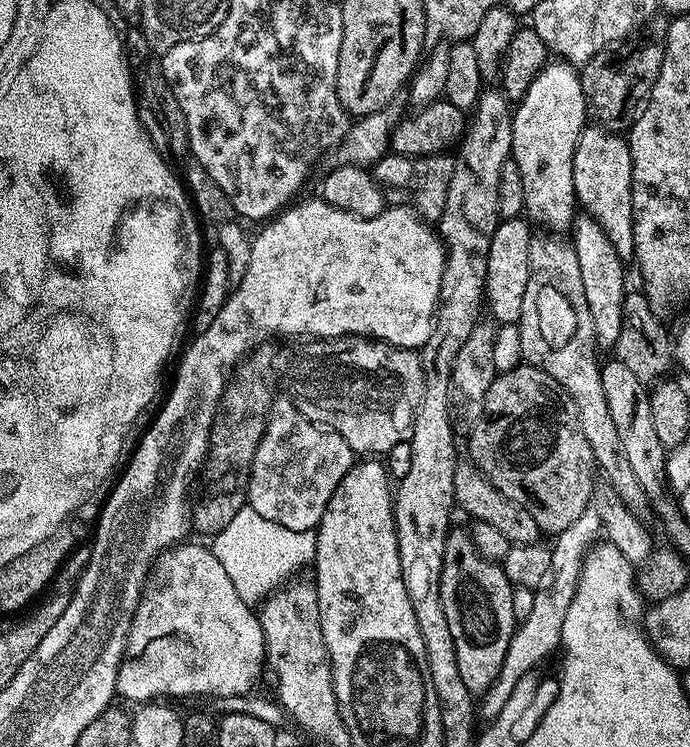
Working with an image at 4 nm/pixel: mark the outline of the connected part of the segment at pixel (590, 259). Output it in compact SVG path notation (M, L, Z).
M587 214L577 215L571 229L570 239L574 254L578 254L578 270L582 273L582 288L586 290L586 304L590 306L590 315L594 317L594 334L601 349L615 349L622 334L624 317L624 268L626 262L614 248L614 242L606 236L606 230L598 226L595 218Z

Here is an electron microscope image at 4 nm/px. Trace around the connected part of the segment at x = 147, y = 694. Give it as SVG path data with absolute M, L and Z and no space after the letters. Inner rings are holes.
M181 542L174 548L165 548L156 557L150 569L150 584L153 584L153 588L150 589L151 587L149 587L141 595L140 605L136 607L136 613L132 619L126 650L124 651L124 657L118 670L118 678L116 679L117 697L122 698L122 696L125 696L128 700L136 700L135 702L156 702L161 698L172 698L168 696L204 696L204 698L211 698L216 696L246 695L256 688L255 684L259 682L260 675L265 675L264 635L262 634L259 615L254 611L253 605L247 604L238 594L238 590L234 590L234 582L230 582L230 578L226 575L226 569L223 568L222 562L218 562L218 558L213 554L211 547L204 545L203 548L200 544L192 543Z

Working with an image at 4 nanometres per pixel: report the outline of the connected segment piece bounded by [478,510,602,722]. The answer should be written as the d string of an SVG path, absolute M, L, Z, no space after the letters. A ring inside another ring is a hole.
M589 510L582 514L582 518L578 518L578 522L574 522L574 526L562 530L555 537L556 544L551 545L550 570L544 583L535 589L534 607L525 620L517 623L516 632L510 638L510 646L506 646L506 658L502 658L502 670L498 670L498 678L494 678L492 685L479 697L478 712L483 719L485 716L485 721L493 720L502 710L502 706L506 706L510 694L514 694L514 686L518 686L524 676L535 673L540 662L560 648L562 622L566 622L566 610L570 610L570 602L574 602L585 555L597 543L601 532L599 514L595 510Z

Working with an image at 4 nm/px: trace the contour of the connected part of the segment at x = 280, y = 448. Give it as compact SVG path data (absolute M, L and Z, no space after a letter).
M277 399L272 405L268 425L264 427L262 442L258 442L258 450L254 450L252 472L248 475L246 489L247 507L258 510L258 514L262 514L262 518L270 518L270 522L286 526L286 530L313 531L330 502L330 494L338 490L338 482L346 478L353 463L354 453L351 446L337 432L329 432L313 420L307 420L291 400Z

